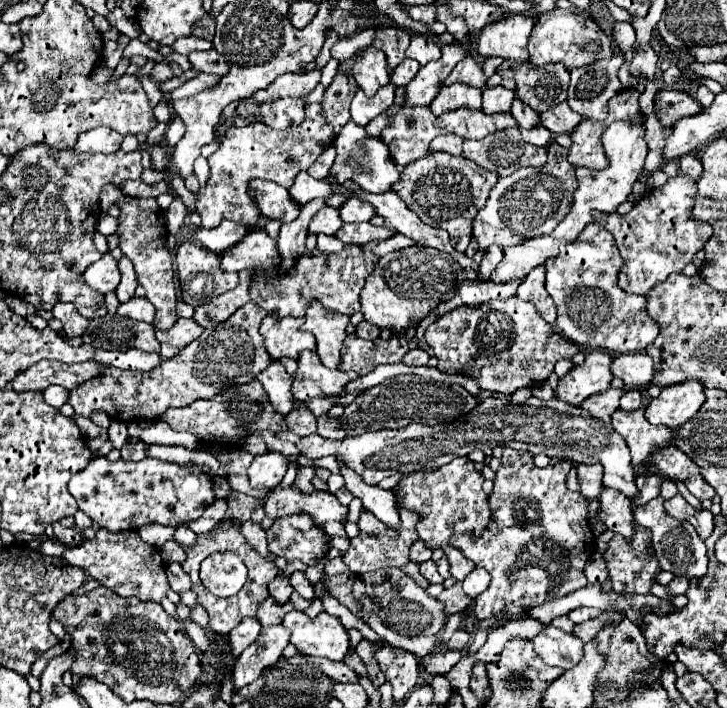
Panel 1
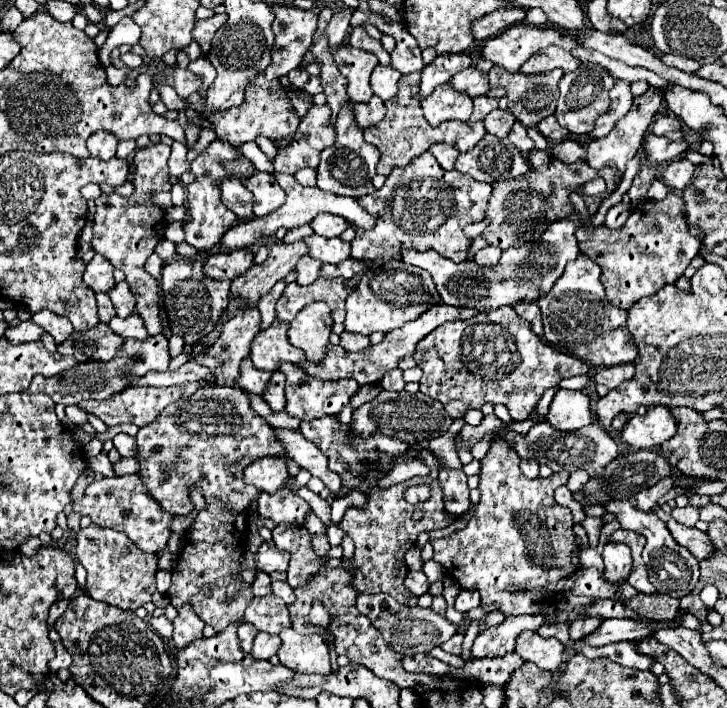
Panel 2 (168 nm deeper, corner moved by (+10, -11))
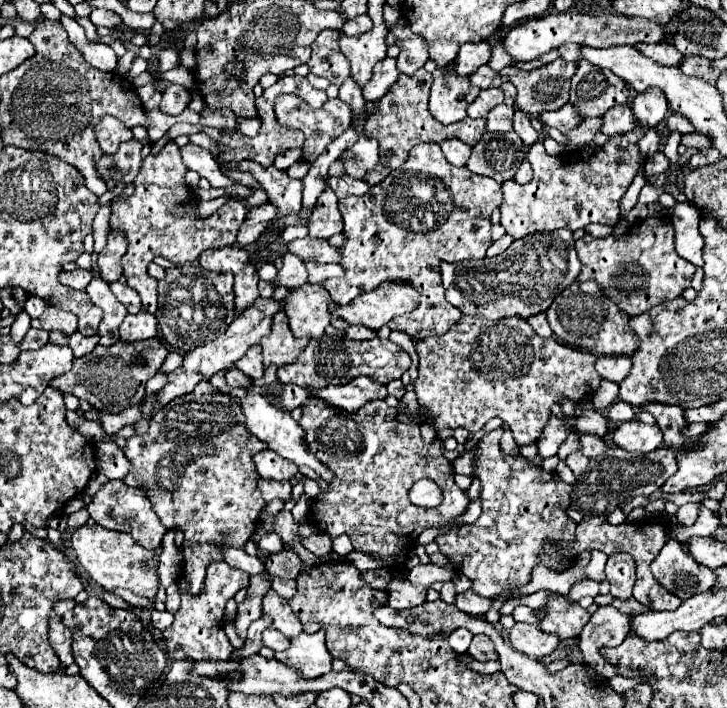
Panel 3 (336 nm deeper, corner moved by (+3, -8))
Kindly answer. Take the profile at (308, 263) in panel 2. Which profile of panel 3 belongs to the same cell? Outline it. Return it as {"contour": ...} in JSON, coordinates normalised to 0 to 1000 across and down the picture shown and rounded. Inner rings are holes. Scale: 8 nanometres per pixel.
{"contour":[[[392,357],[389,360],[389,377],[381,386],[381,391],[376,394],[378,405],[395,405],[395,408],[406,408],[422,400],[422,380],[420,371],[403,360],[403,357]]]}

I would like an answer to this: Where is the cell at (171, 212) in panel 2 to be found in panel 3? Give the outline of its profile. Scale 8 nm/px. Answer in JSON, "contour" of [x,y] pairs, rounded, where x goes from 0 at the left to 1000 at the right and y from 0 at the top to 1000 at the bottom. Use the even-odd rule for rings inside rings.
{"contour":[[[311,277],[311,278],[301,278],[298,281],[293,281],[289,284],[278,285],[275,284],[271,288],[271,306],[282,308],[294,299],[297,299],[300,295],[303,295],[315,280],[325,280],[323,277]]]}

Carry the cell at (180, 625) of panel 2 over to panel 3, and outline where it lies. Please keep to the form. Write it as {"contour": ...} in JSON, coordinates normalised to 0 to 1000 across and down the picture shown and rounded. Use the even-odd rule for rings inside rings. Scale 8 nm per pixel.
{"contour":[[[293,792],[285,801],[285,821],[279,823],[279,838],[263,843],[257,838],[257,821],[252,815],[243,815],[243,829],[249,838],[249,857],[241,866],[241,877],[235,886],[224,891],[224,903],[230,911],[230,925],[235,931],[301,931],[312,934],[318,928],[318,908],[307,891],[307,869],[309,869],[309,855],[323,838],[334,829],[343,826],[343,812],[331,804],[323,804],[312,795],[298,795]]]}

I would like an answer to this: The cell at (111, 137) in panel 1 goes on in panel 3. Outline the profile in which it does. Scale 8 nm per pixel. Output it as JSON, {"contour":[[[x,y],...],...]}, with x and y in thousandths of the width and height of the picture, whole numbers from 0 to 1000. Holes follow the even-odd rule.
{"contour":[[[147,162],[136,171],[136,177],[131,177],[131,194],[133,194],[139,210],[144,216],[155,219],[169,199],[183,196],[183,188],[175,177],[169,177],[169,171]]]}

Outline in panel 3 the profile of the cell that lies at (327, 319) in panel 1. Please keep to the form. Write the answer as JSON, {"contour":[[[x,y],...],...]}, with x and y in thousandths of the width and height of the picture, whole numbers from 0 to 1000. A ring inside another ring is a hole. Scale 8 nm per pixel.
{"contour":[[[417,403],[400,408],[389,425],[389,439],[398,451],[406,476],[442,476],[455,453],[455,417],[442,403]]]}

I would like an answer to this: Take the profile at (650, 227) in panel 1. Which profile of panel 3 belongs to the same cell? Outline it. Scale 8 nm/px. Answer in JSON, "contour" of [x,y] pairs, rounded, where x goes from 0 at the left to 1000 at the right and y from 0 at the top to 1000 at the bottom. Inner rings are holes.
{"contour":[[[898,306],[868,318],[865,329],[854,338],[840,332],[829,338],[802,332],[791,343],[791,352],[802,374],[794,397],[818,397],[832,419],[846,425],[846,431],[865,448],[882,445],[912,425],[934,419],[945,405],[950,405],[950,391],[959,383],[956,374],[928,357],[926,318]]]}

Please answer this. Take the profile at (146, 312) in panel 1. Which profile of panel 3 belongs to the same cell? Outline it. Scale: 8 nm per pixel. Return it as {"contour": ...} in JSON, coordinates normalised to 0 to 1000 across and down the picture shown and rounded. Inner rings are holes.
{"contour":[[[194,439],[191,445],[175,445],[166,456],[166,482],[186,484],[216,473],[216,453],[208,442]]]}

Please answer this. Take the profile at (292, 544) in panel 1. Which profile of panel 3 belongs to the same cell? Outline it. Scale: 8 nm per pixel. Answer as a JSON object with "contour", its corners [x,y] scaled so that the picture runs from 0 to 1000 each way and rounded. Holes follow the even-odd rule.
{"contour":[[[398,775],[370,784],[365,798],[376,815],[387,815],[387,818],[406,818],[417,804],[417,792]]]}

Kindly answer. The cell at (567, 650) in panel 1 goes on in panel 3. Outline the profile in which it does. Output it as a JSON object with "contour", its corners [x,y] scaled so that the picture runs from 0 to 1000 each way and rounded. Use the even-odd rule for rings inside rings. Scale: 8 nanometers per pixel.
{"contour":[[[708,880],[700,891],[700,905],[706,917],[728,928],[750,928],[769,911],[769,903],[763,897],[747,894],[744,888],[728,880]]]}

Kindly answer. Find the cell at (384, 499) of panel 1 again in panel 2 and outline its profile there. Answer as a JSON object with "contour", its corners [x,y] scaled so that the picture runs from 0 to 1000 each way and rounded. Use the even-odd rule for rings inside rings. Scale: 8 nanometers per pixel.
{"contour":[[[380,607],[380,619],[391,627],[393,644],[399,644],[404,653],[410,653],[413,661],[426,664],[429,672],[440,675],[454,695],[468,695],[468,689],[470,689],[468,669],[462,669],[451,661],[451,650],[440,638],[440,633],[435,633],[435,627],[429,627],[426,621],[413,616],[413,610],[402,610],[402,607]]]}

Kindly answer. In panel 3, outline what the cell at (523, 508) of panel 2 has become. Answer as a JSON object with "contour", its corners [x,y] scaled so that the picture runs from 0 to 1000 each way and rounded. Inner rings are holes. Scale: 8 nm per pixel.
{"contour":[[[692,606],[670,612],[653,634],[651,671],[662,679],[662,730],[651,742],[637,742],[601,756],[604,778],[618,784],[626,804],[651,821],[651,835],[662,843],[681,846],[695,829],[728,823],[730,804],[739,798],[739,781],[750,764],[777,770],[791,758],[791,736],[777,725],[783,716],[785,685],[774,682],[766,668],[730,660],[722,645],[700,645],[686,634]]]}

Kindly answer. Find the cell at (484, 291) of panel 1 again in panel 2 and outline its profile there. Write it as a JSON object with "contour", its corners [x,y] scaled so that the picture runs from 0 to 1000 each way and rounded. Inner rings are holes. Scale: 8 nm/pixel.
{"contour":[[[600,429],[594,432],[589,441],[583,441],[575,452],[569,455],[561,455],[556,458],[553,463],[547,466],[539,466],[536,472],[531,472],[531,477],[517,486],[517,489],[506,489],[503,494],[498,494],[495,500],[484,500],[484,497],[476,497],[473,492],[468,489],[451,489],[451,500],[446,503],[446,508],[440,514],[426,514],[426,511],[415,511],[413,517],[426,528],[426,531],[435,531],[440,537],[468,537],[468,534],[487,534],[495,545],[498,542],[520,542],[525,537],[525,531],[545,520],[550,506],[556,503],[567,503],[569,500],[569,492],[572,492],[572,483],[580,480],[586,472],[591,472],[597,463],[602,463],[605,458],[611,455],[619,455],[619,452],[638,452],[638,449],[646,449],[646,446],[655,446],[657,438],[655,435],[627,435],[627,432],[616,432],[616,429]]]}

